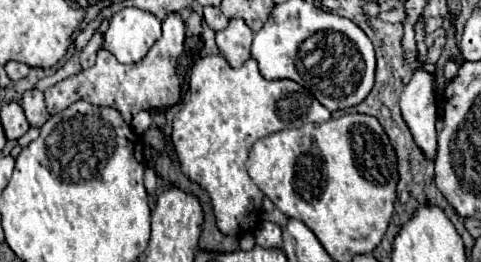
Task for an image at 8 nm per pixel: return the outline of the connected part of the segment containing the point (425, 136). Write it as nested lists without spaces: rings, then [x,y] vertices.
[[[418,68],[412,80],[406,84],[400,96],[402,118],[410,126],[410,132],[422,152],[428,158],[436,154],[436,92],[434,92],[434,74],[424,68]]]

